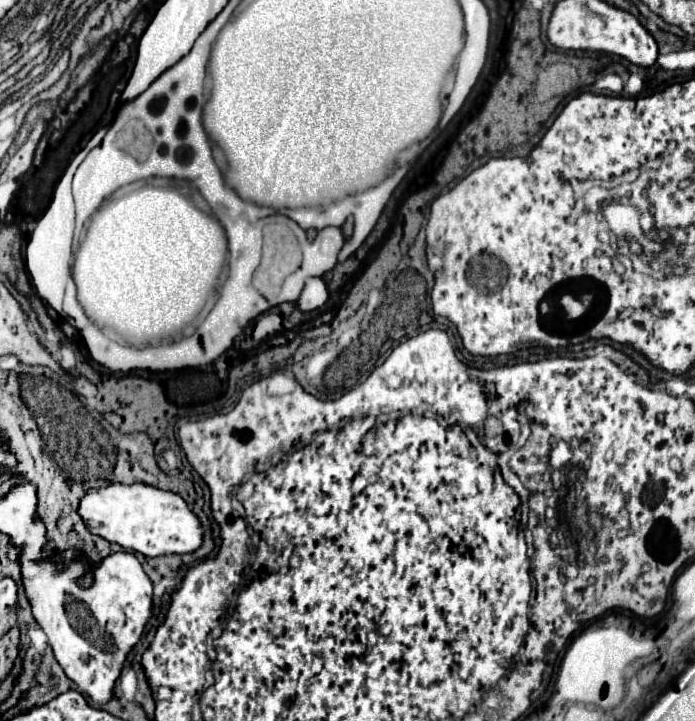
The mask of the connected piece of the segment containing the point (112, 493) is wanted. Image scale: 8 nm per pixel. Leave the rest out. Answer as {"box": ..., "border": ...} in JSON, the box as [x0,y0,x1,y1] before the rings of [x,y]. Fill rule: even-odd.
{"box":[78,483,204,557],"border":[[[144,483],[108,485],[104,489],[88,491],[80,501],[78,515],[86,521],[92,533],[146,557],[194,553],[204,543],[204,529],[198,515],[192,511],[192,505],[178,493]]]}

